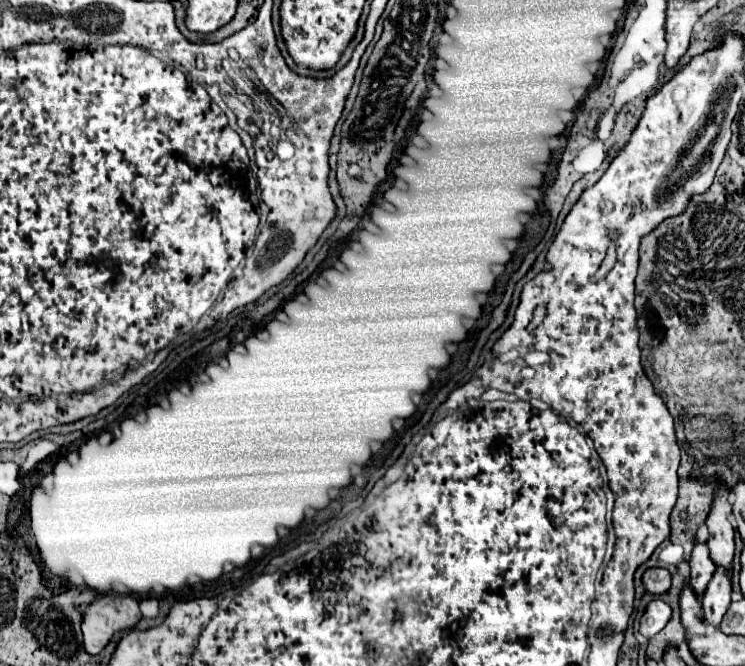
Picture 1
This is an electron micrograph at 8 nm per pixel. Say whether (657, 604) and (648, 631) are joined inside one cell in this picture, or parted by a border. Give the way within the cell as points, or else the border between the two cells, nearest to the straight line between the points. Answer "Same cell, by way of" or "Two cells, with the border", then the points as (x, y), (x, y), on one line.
Same cell, by way of (661, 618)

